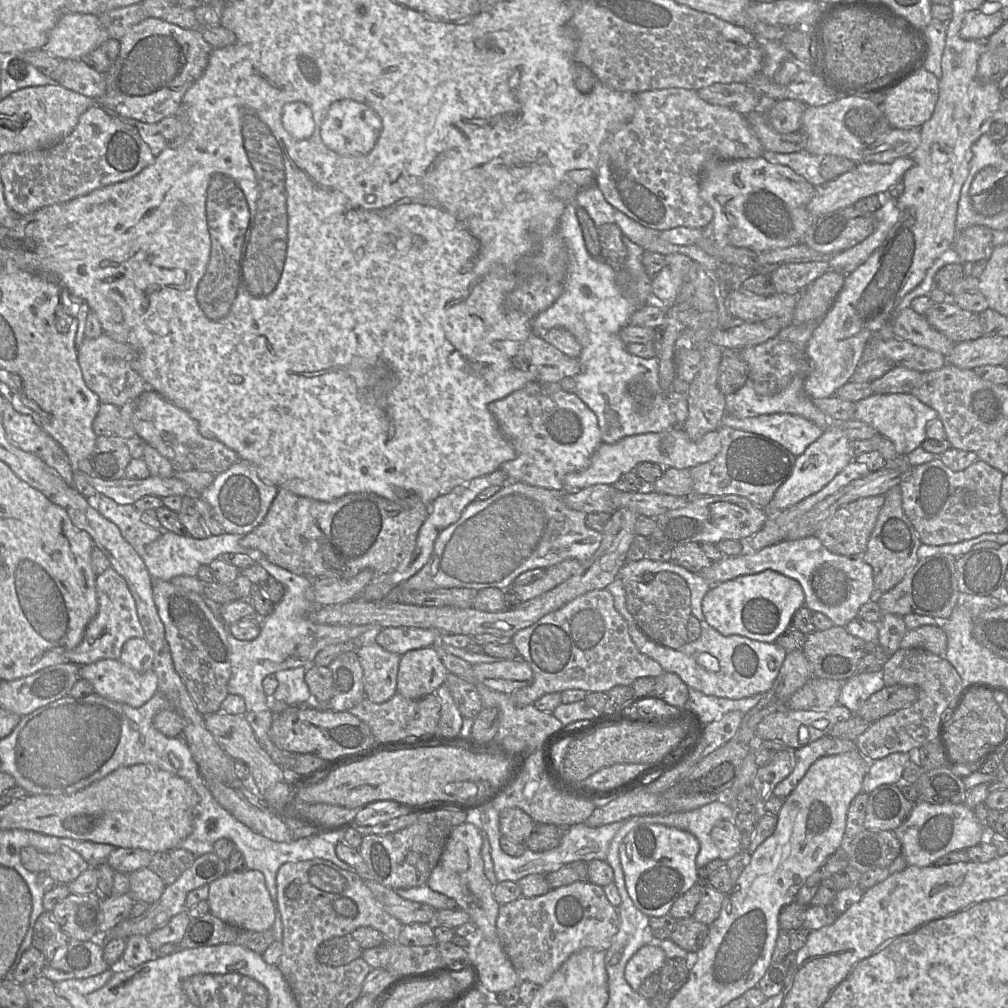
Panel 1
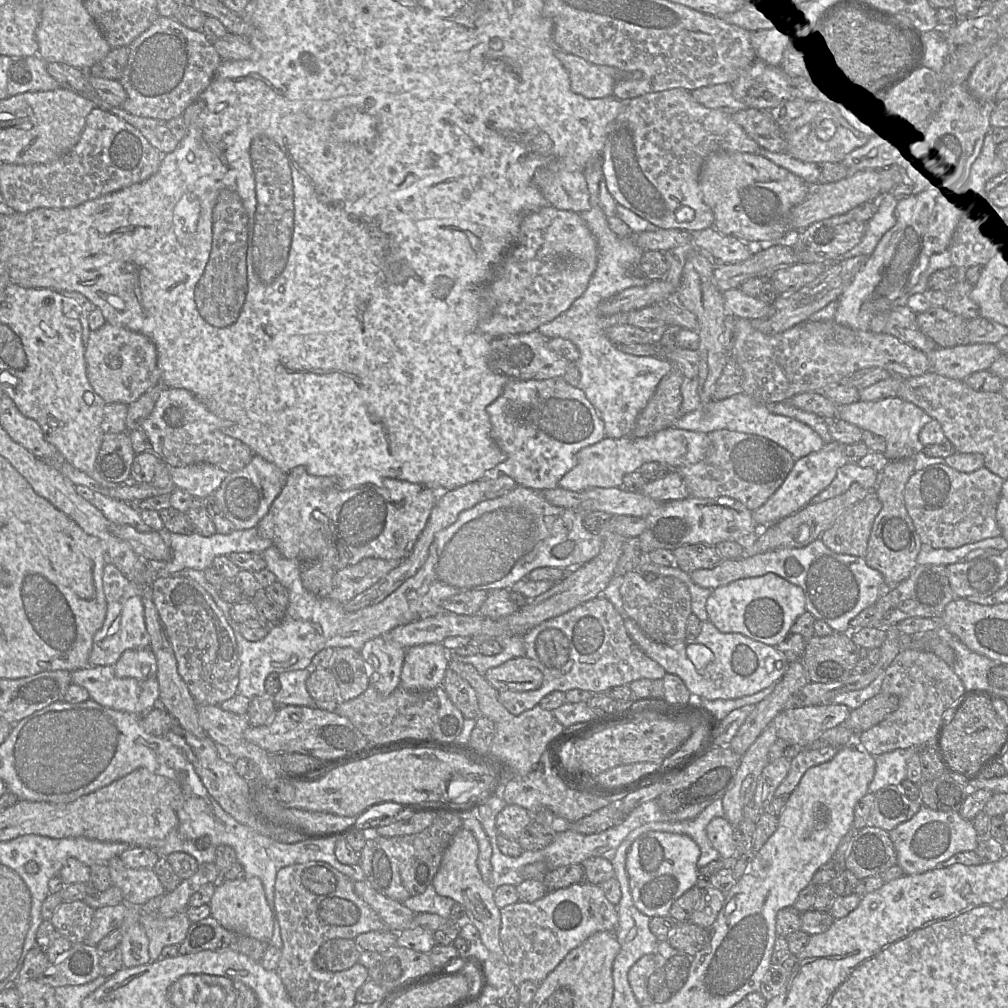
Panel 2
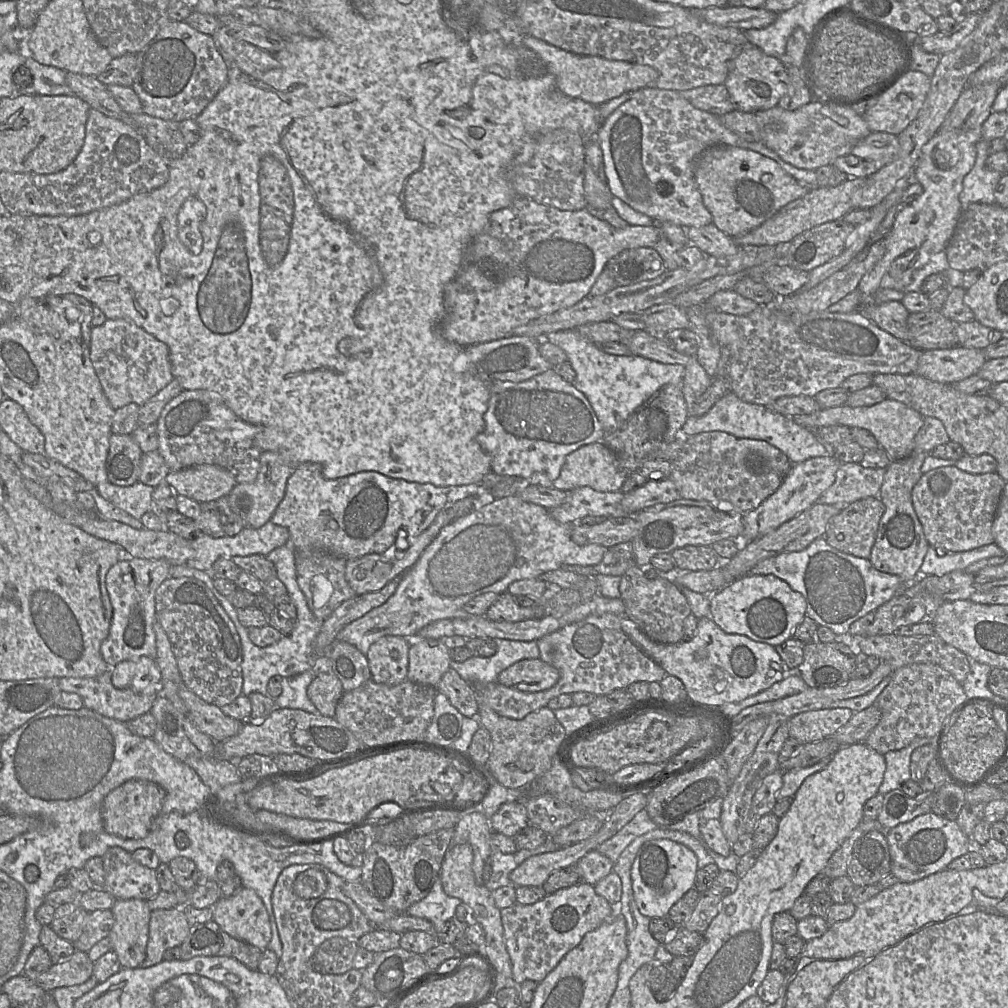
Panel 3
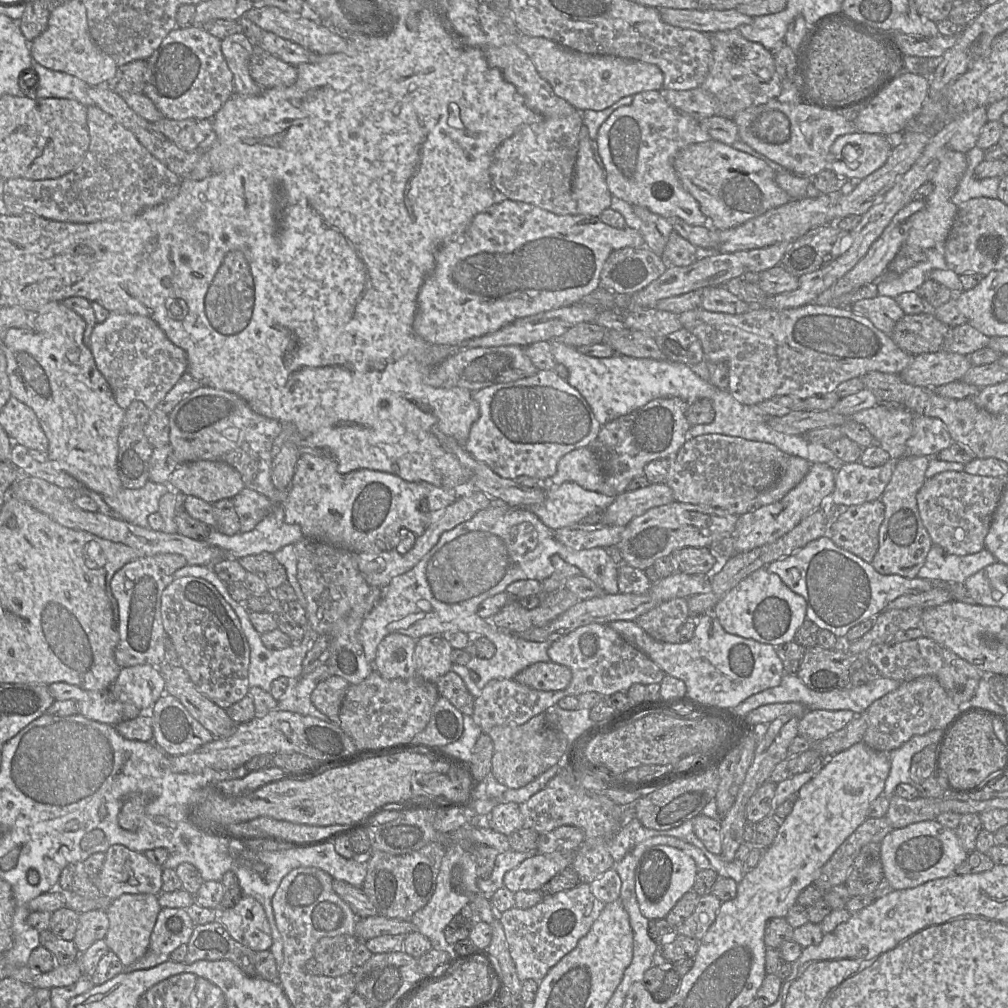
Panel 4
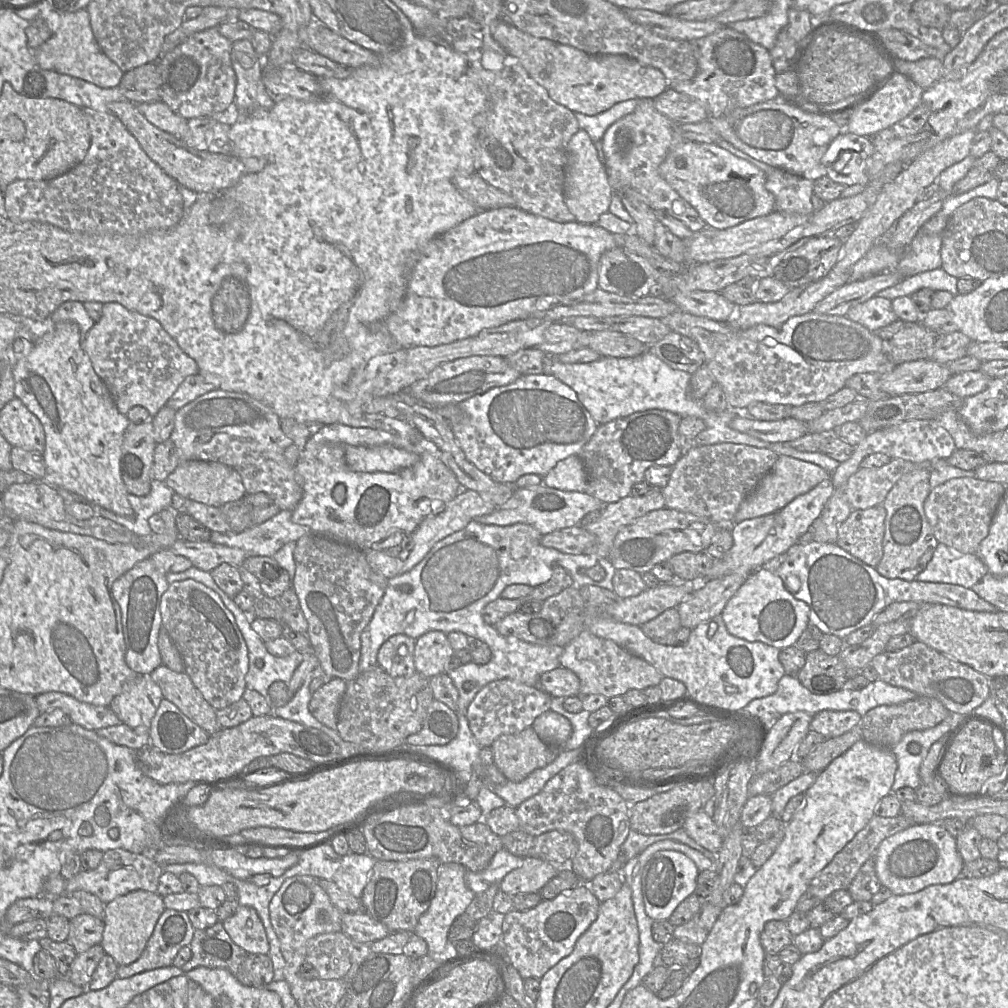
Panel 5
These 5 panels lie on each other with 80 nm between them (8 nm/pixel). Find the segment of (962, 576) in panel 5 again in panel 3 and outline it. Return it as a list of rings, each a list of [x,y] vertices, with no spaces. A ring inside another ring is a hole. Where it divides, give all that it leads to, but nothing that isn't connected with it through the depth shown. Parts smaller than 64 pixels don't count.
[[[995,542],[963,552],[950,552],[929,545],[920,567],[920,573],[914,581],[922,576],[941,577],[952,571],[965,570],[982,559],[1004,555],[1006,555],[1005,552]]]

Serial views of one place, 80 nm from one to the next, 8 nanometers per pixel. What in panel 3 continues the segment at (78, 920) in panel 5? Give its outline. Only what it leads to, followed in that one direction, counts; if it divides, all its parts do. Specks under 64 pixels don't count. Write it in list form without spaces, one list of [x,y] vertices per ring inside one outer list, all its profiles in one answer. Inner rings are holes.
[[[111,909],[90,912],[80,937],[73,943],[74,948],[88,952],[93,945],[109,935],[113,924],[114,916]]]

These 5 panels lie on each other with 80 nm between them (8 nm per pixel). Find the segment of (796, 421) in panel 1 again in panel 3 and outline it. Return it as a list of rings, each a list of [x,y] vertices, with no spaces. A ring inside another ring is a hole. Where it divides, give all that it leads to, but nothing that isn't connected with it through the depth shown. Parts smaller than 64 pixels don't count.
[[[732,391],[719,399],[705,415],[689,415],[682,427],[684,436],[711,431],[723,431],[738,438],[766,441],[782,451],[792,464],[831,454],[830,446],[819,441],[814,430],[797,424],[793,418],[772,410],[768,405],[745,402]]]

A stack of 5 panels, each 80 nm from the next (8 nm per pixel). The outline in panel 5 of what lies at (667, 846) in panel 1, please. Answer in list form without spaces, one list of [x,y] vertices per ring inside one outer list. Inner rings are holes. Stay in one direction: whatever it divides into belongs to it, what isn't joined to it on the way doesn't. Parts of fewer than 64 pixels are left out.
[[[673,850],[658,851],[651,856],[641,875],[642,896],[646,914],[656,920],[668,920],[676,907],[695,893],[699,874],[696,864],[683,853]]]

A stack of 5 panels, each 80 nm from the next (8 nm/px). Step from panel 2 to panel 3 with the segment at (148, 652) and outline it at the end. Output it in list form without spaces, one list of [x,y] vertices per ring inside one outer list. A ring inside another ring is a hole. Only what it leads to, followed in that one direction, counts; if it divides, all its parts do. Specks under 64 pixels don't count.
[[[146,656],[125,660],[112,668],[112,684],[117,689],[129,688],[137,693],[147,688],[158,688],[161,672],[155,659]]]

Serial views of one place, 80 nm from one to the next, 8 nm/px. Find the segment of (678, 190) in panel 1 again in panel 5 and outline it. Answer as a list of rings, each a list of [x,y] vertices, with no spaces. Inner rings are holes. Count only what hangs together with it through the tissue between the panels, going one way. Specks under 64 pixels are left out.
[[[640,99],[635,110],[613,123],[604,133],[601,142],[604,166],[613,194],[627,188],[636,190],[652,210],[663,210],[678,219],[693,233],[706,228],[698,212],[662,178],[659,167],[667,154],[678,144],[687,142],[677,133],[677,124],[659,113],[653,99]]]

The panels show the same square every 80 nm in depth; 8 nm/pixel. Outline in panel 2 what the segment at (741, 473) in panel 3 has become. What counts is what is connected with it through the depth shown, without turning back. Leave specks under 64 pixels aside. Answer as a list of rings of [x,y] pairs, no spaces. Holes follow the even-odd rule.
[[[727,429],[715,430],[707,435],[711,445],[706,457],[677,468],[692,497],[718,499],[727,496],[754,511],[780,487],[796,461],[786,449],[759,435]]]

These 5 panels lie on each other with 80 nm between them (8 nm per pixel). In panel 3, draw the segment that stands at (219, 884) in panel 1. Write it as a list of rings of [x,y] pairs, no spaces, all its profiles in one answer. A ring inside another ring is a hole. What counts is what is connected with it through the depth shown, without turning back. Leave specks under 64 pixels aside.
[[[243,887],[230,897],[222,897],[213,906],[213,920],[231,937],[249,943],[264,951],[272,937],[271,925],[267,910],[257,893]]]

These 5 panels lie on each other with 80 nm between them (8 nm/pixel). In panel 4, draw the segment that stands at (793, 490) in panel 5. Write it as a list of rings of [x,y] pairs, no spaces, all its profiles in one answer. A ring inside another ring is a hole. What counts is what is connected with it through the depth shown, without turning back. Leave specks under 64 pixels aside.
[[[789,456],[787,466],[777,481],[758,495],[754,508],[759,508],[782,499],[806,476],[811,463],[797,456]]]

